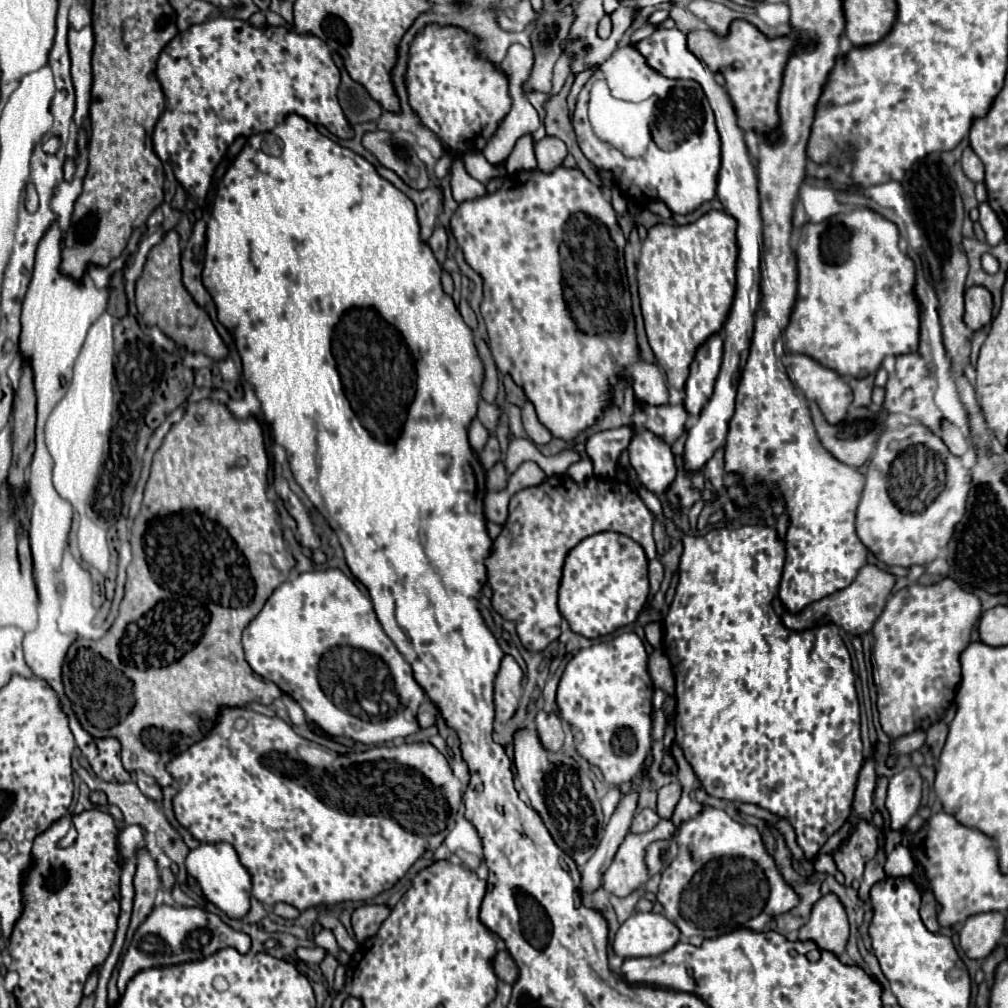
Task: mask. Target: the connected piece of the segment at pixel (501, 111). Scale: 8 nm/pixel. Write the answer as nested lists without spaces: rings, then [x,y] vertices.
[[[429,23],[415,35],[409,45],[405,87],[421,123],[459,157],[481,153],[513,105],[507,75],[477,51],[475,35],[453,25]]]

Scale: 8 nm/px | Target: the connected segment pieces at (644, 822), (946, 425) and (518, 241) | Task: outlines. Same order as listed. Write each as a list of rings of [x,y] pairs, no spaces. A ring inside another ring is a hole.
[[[644,808],[634,816],[631,829],[637,831],[637,833],[643,833],[643,831],[653,829],[658,822],[659,815],[657,815],[656,811],[650,808]]]
[[[941,419],[941,439],[947,443],[947,447],[953,455],[961,457],[969,451],[969,443],[967,443],[963,431],[957,425],[953,425],[949,419]]]
[[[557,167],[553,173],[541,171],[519,171],[515,175],[507,175],[503,185],[485,197],[461,203],[451,217],[451,229],[465,253],[467,263],[483,277],[483,303],[481,315],[487,325],[489,345],[497,369],[505,375],[509,373],[513,381],[523,389],[527,401],[533,403],[539,421],[551,431],[553,437],[571,441],[583,429],[591,427],[611,405],[613,405],[613,385],[611,379],[631,379],[631,387],[635,393],[637,405],[663,405],[667,403],[667,385],[657,365],[649,365],[639,357],[637,335],[631,307],[621,307],[625,311],[625,331],[619,335],[583,335],[575,331],[575,323],[571,321],[563,291],[561,291],[561,259],[559,259],[559,243],[561,233],[569,217],[581,211],[589,217],[595,217],[603,225],[607,225],[613,243],[621,251],[625,247],[625,237],[617,225],[615,211],[611,203],[603,197],[601,189],[593,185],[579,169]]]

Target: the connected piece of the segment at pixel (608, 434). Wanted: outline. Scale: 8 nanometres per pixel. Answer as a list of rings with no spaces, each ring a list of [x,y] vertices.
[[[623,425],[619,429],[601,431],[601,433],[595,433],[593,437],[589,437],[587,455],[593,461],[595,475],[609,477],[609,479],[615,477],[619,453],[629,445],[629,441],[633,439],[635,431],[637,431],[637,427]]]

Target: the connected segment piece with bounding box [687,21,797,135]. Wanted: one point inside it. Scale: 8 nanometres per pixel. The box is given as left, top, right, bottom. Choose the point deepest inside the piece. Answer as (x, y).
(754, 86)

